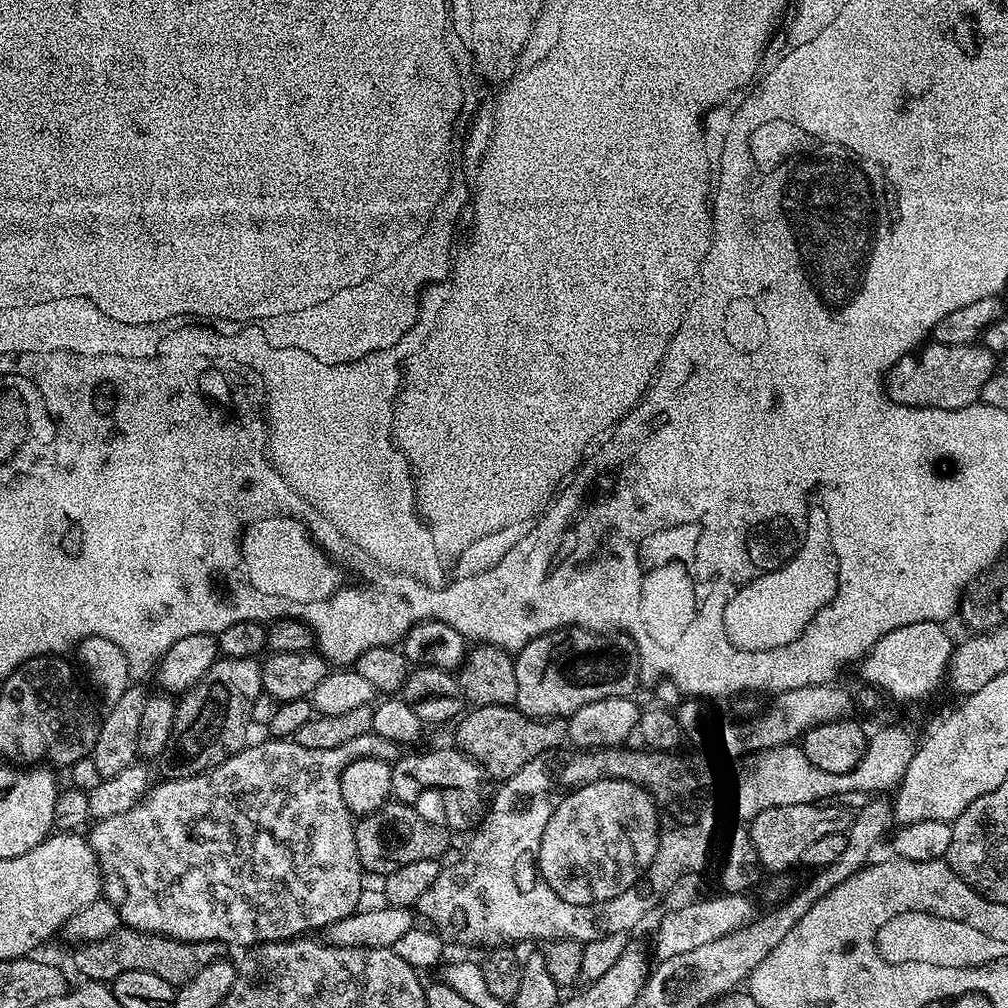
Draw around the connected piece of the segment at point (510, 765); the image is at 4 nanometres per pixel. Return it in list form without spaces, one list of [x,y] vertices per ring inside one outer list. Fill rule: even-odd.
[[[511,704],[473,707],[463,713],[456,726],[455,747],[475,760],[496,782],[510,779],[536,755],[559,749],[568,740],[567,719],[533,718]]]

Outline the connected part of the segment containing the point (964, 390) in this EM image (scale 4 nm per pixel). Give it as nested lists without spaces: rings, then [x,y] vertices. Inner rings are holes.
[[[925,343],[919,350],[907,352],[888,369],[888,399],[915,408],[971,409],[979,401],[982,386],[986,386],[993,372],[997,371],[996,360],[997,357],[983,346]]]

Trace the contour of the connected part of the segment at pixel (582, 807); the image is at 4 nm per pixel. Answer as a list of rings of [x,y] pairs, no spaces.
[[[600,780],[591,783],[590,786],[584,785],[584,792],[576,792],[576,796],[572,796],[572,800],[568,800],[558,810],[553,809],[550,818],[546,822],[546,826],[540,835],[540,842],[542,851],[536,858],[536,866],[540,869],[540,876],[550,886],[550,890],[556,891],[560,897],[575,903],[588,904],[594,902],[595,904],[603,904],[608,899],[617,898],[626,890],[637,887],[636,880],[645,875],[652,865],[652,860],[656,856],[657,841],[658,841],[658,827],[656,828],[656,820],[652,817],[653,801],[647,792],[639,788],[639,786],[632,784],[626,780]]]

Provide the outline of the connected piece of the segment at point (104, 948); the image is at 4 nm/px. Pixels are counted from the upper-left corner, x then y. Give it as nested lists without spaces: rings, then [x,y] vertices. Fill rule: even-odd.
[[[123,926],[99,941],[81,943],[75,950],[72,964],[84,975],[85,981],[111,982],[130,970],[142,970],[146,974],[158,974],[162,982],[170,982],[173,986],[190,982],[198,970],[226,956],[225,945],[218,942],[186,942]]]

